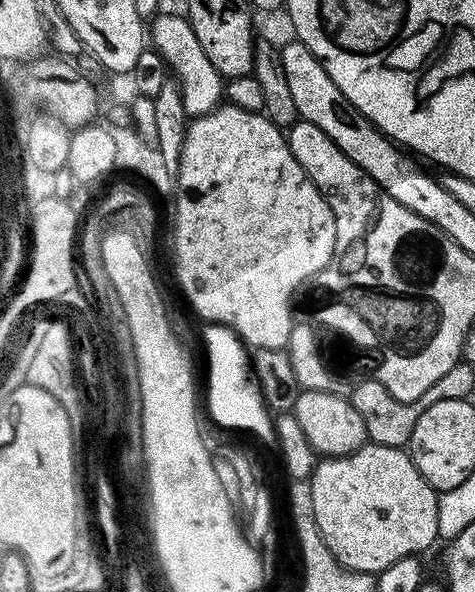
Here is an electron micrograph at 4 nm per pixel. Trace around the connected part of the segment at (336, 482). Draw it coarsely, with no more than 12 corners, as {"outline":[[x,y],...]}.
{"outline":[[404,449],[322,457],[307,486],[335,560],[377,576],[438,541]]}

